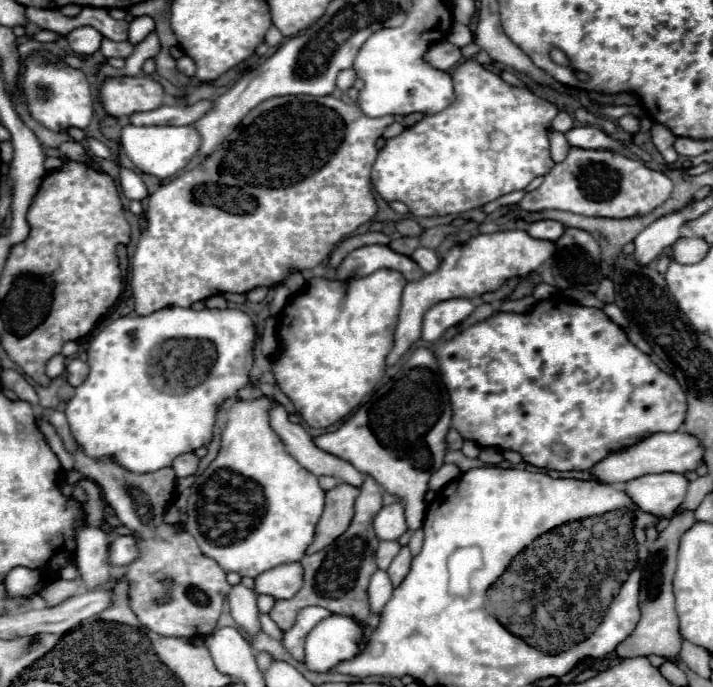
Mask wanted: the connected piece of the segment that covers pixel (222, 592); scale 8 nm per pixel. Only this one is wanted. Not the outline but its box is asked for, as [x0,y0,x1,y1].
[74,449,232,639]

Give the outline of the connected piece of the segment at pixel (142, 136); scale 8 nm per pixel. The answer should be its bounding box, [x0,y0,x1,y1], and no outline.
[120,125,200,179]

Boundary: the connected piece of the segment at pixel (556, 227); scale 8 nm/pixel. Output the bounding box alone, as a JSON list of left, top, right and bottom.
[528,221,564,241]

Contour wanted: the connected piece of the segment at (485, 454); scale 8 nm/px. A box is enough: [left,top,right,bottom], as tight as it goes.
[480,447,504,465]

